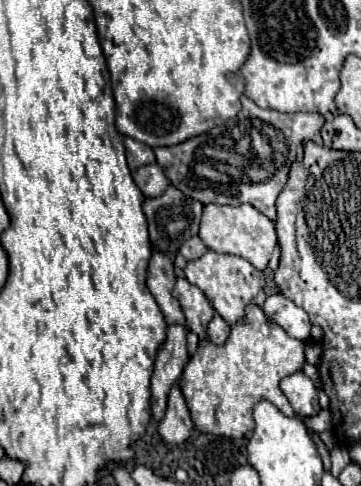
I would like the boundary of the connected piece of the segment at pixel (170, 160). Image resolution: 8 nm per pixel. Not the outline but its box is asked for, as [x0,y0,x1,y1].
[154,95,324,221]

